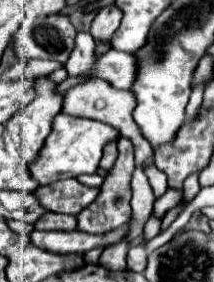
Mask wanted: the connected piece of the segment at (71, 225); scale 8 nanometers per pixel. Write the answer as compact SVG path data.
M54 212L44 214L44 216L34 224L34 228L36 228L36 230L64 230L64 232L76 230L76 226L78 226L76 216L54 214Z

